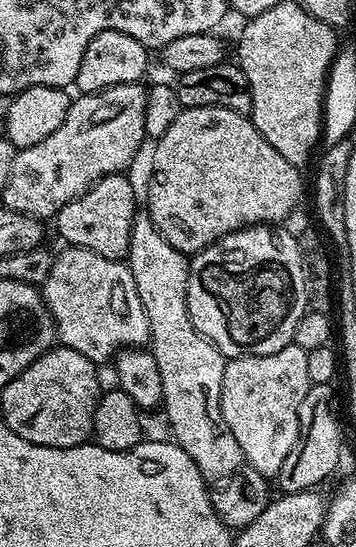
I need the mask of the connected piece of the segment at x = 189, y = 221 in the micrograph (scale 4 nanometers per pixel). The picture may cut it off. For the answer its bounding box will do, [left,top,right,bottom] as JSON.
[146,107,306,255]

